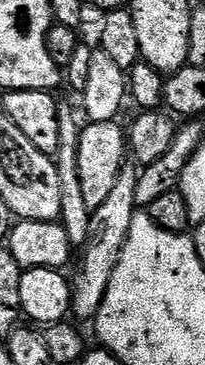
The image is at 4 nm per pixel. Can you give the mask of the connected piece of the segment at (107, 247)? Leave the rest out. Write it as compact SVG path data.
M124 165L117 177L117 185L113 185L113 193L109 193L109 198L97 210L91 212L89 241L82 250L83 265L79 269L79 280L74 280L71 293L71 315L76 320L94 320L101 309L103 298L109 289L109 281L117 269L117 261L121 257L123 246L129 237L129 229L133 225L133 217L137 210L135 202L139 173L138 166Z

